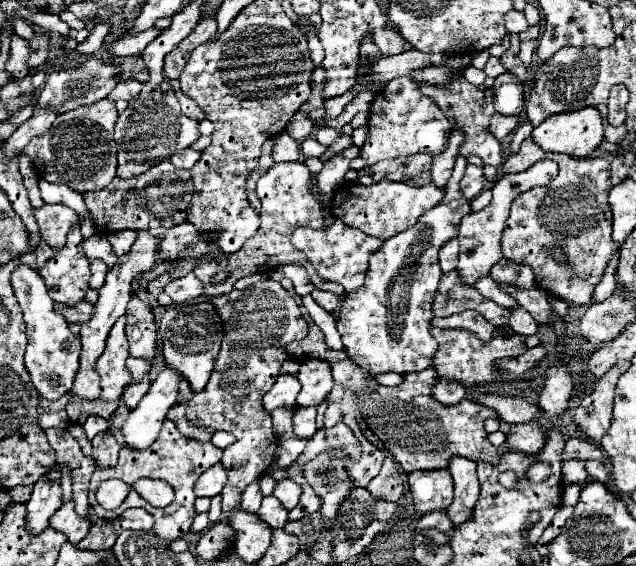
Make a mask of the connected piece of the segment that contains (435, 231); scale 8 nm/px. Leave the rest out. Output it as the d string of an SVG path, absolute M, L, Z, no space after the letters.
M457 157L453 175L445 185L445 195L439 205L425 211L421 219L407 231L383 241L381 249L369 259L365 283L347 293L339 317L337 329L341 333L345 351L369 375L387 371L415 373L433 363L437 341L429 333L433 319L433 295L441 279L439 251L445 241L459 235L461 219L471 211L469 201L461 195L461 179L465 173L465 157Z

